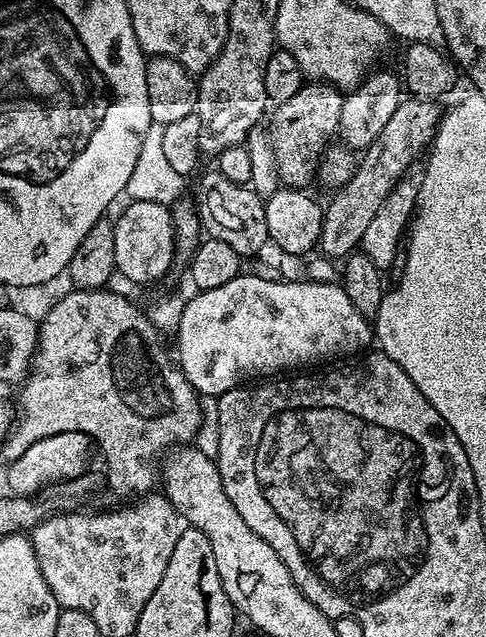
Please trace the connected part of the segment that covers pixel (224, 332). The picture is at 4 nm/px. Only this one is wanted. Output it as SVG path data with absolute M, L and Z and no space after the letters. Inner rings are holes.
M243 272L221 288L197 291L193 295L195 298L185 303L176 329L176 361L199 395L217 396L228 392L241 383L238 382L241 378L278 376L283 372L297 371L294 370L297 366L313 367L310 366L313 362L322 362L325 358L357 355L361 346L372 342L372 326L367 315L354 307L341 285L303 281L277 282L274 278L257 278L254 274Z

